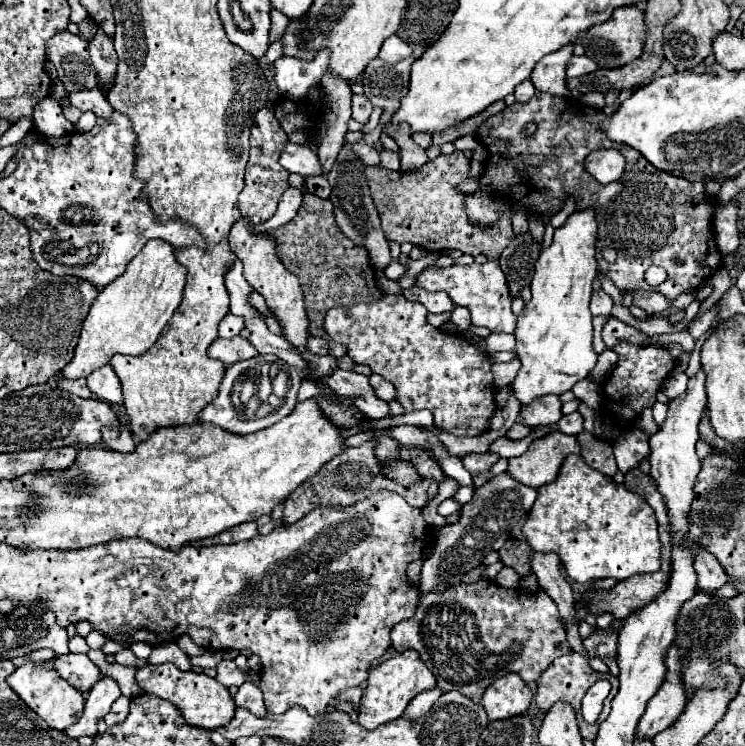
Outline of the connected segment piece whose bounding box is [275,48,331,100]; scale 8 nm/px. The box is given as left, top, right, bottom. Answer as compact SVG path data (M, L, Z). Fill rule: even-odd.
M323 48L319 50L317 58L313 62L297 60L297 58L279 58L275 62L275 84L279 88L279 94L287 98L299 100L305 96L309 86L319 84L321 76L327 72L331 50Z

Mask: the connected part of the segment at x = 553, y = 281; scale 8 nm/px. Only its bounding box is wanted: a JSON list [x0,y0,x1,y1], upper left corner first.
[511,212,597,406]

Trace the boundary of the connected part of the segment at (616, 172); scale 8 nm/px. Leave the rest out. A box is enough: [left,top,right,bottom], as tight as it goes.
[585,150,625,184]

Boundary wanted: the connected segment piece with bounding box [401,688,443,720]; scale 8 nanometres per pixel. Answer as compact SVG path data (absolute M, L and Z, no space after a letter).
M433 688L433 690L427 690L427 692L421 692L417 698L411 700L411 704L405 708L403 716L405 720L417 720L421 716L425 716L429 712L429 708L433 706L433 702L441 696L443 692L439 688Z

